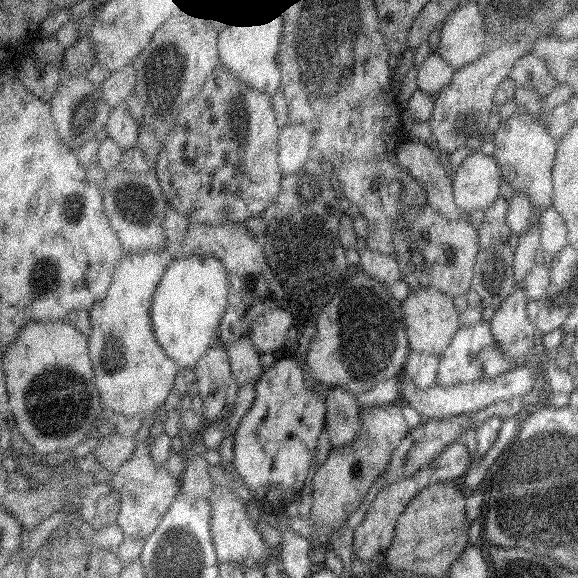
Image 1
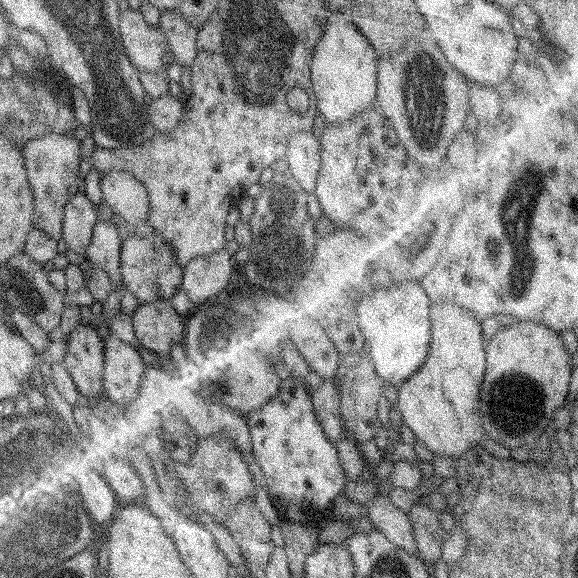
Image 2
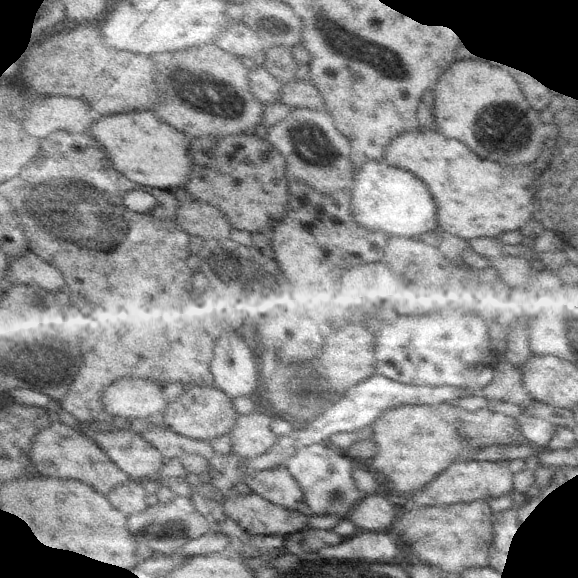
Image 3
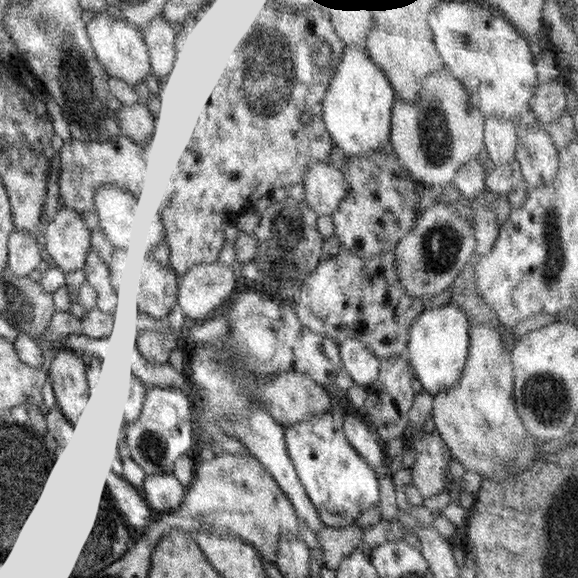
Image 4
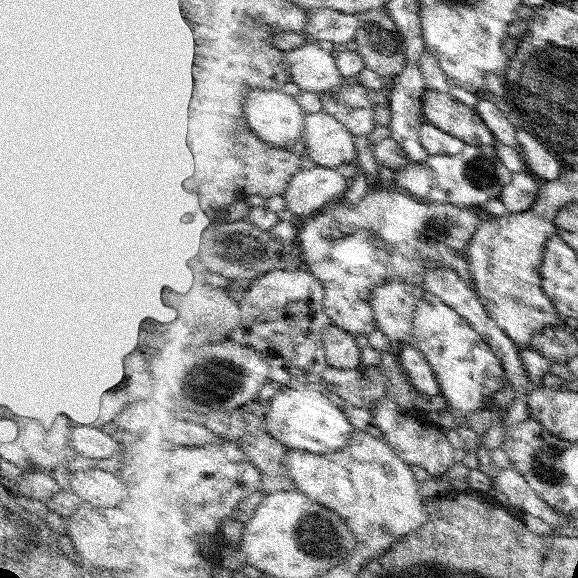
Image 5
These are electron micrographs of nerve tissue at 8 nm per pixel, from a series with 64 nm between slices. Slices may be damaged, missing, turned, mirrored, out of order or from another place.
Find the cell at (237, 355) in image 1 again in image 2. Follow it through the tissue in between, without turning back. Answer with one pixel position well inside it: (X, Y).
(324, 404)

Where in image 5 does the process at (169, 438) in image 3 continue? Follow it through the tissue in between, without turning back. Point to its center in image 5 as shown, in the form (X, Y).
(361, 121)

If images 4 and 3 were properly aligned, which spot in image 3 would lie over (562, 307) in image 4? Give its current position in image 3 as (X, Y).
(426, 71)

